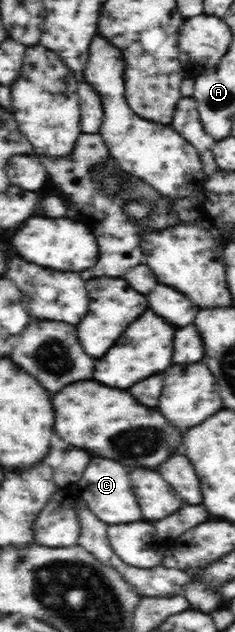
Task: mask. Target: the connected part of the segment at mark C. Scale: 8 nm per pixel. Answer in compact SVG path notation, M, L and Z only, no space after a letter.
M95 457L85 473L83 473L83 479L79 481L79 495L80 499L83 499L89 509L99 517L103 519L105 523L127 523L127 521L139 521L143 519L141 517L141 509L137 509L137 499L133 495L133 487L131 487L131 481L127 477L127 471L121 463L113 461L113 459L101 459L101 457Z

